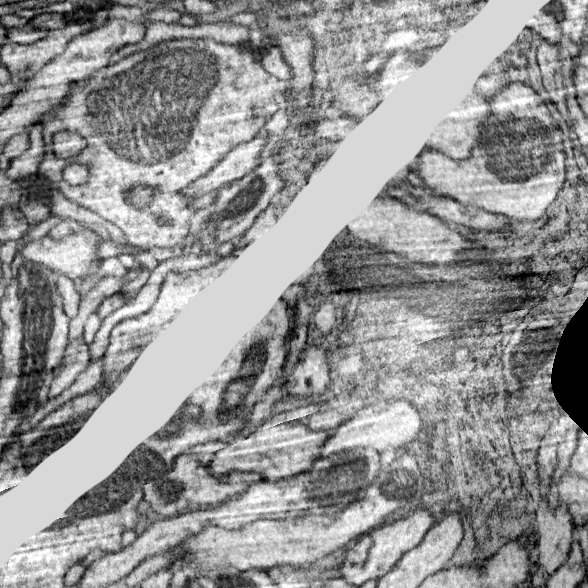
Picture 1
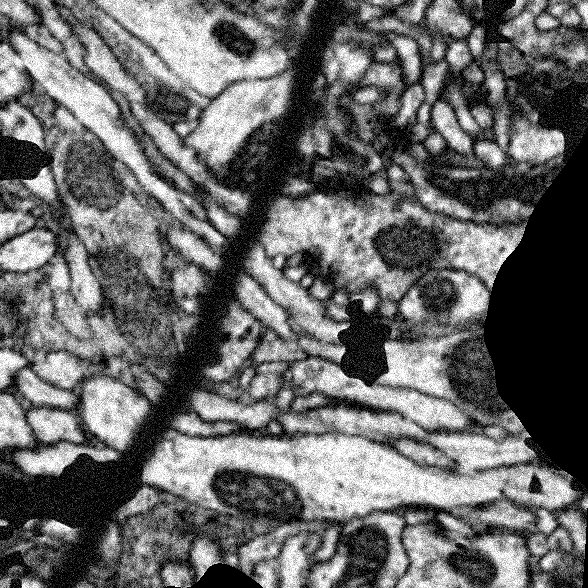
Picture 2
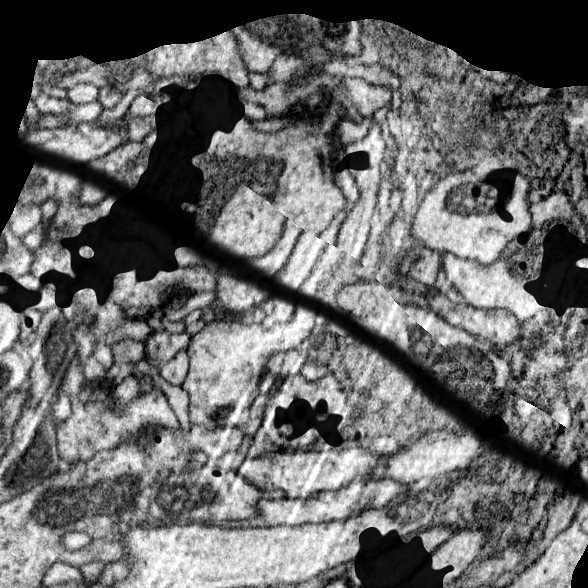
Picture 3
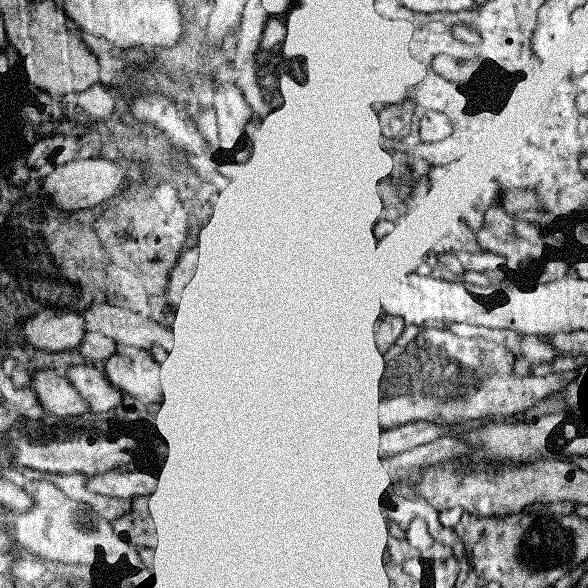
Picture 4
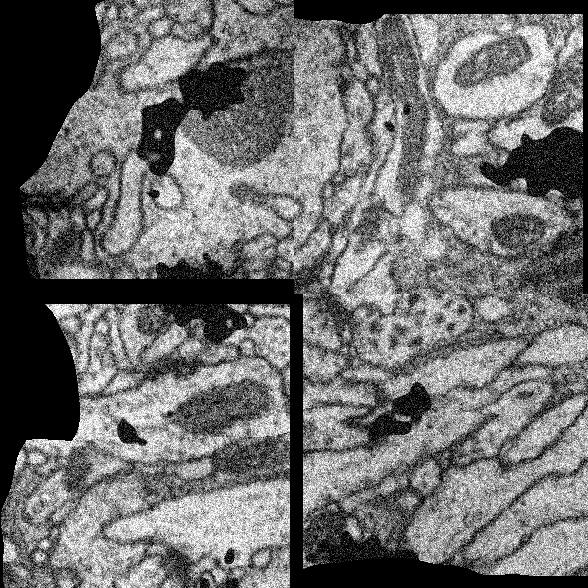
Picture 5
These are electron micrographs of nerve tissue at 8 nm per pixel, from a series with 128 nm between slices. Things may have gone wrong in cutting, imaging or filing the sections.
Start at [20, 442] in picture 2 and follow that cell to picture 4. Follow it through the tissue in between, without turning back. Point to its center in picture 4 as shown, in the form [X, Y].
[54, 394]

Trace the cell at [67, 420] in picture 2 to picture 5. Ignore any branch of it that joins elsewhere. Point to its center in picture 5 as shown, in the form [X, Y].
[485, 443]

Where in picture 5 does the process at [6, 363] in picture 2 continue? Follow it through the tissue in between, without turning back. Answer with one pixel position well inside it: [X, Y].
[570, 345]

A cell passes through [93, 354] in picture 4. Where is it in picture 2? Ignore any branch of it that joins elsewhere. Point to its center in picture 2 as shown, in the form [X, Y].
[40, 394]

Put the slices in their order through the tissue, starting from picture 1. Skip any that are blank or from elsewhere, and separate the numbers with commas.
1, 3, 5, 4, 2

